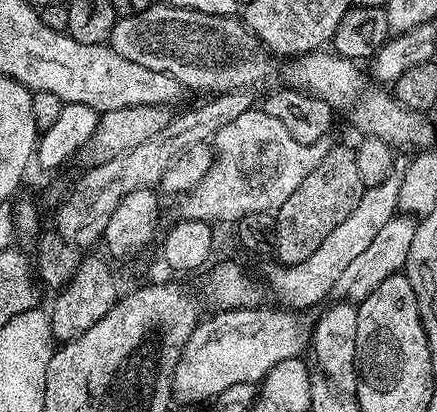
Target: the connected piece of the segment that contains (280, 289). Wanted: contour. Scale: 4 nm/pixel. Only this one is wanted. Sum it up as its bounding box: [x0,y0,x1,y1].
[268,173,400,308]

